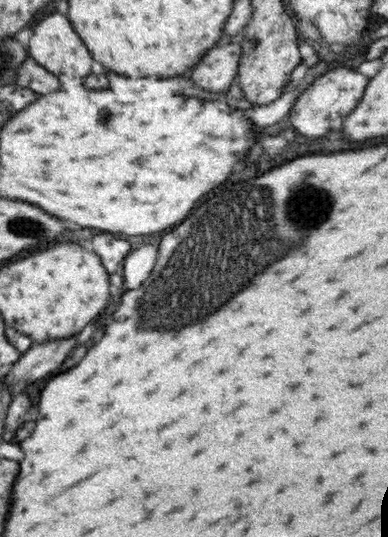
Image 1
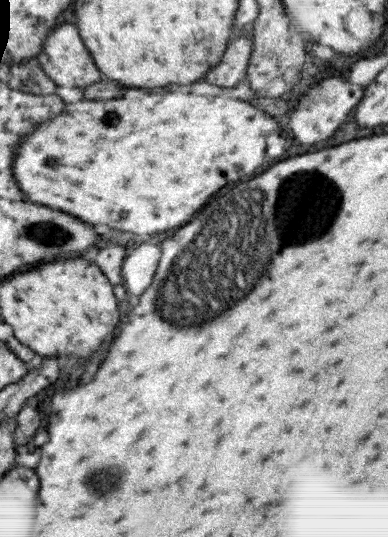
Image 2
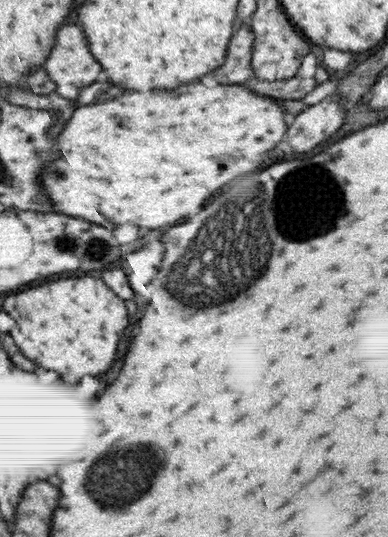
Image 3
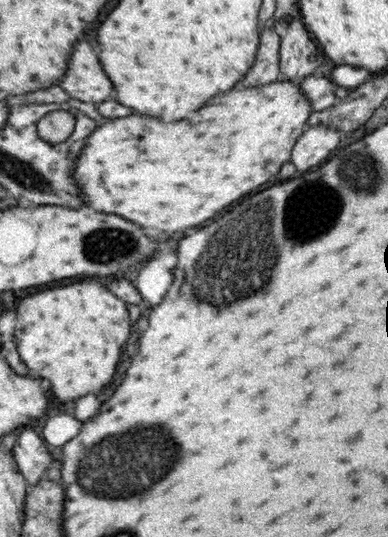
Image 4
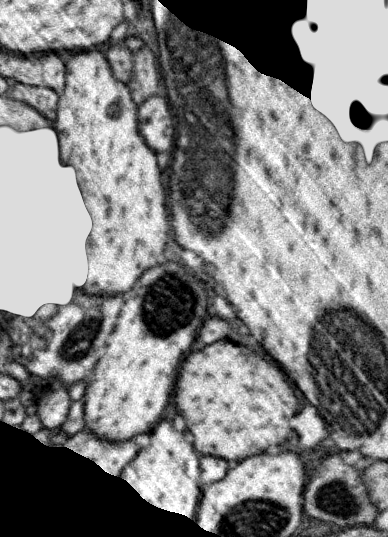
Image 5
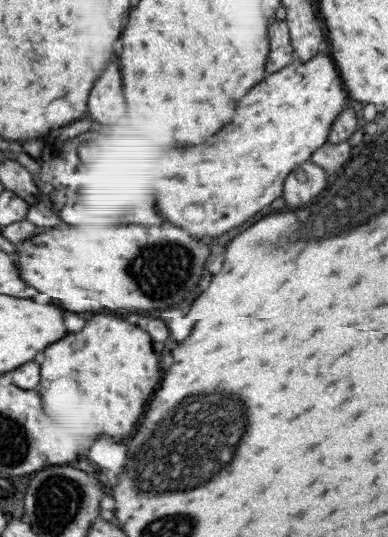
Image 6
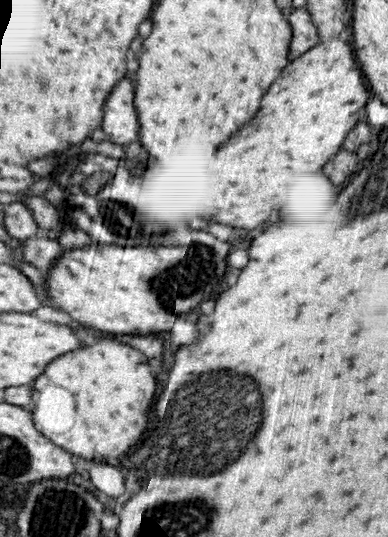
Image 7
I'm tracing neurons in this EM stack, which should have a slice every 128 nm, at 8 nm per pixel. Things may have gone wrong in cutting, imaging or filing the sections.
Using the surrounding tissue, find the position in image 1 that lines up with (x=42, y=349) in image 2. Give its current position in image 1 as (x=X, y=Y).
(x=41, y=345)

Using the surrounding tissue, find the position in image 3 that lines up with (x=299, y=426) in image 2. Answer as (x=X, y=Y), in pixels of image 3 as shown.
(x=295, y=418)

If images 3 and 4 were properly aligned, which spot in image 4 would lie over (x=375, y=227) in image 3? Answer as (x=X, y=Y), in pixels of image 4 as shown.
(x=376, y=229)

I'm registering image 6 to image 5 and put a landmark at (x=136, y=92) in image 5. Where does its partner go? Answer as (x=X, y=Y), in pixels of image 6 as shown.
(x=318, y=139)

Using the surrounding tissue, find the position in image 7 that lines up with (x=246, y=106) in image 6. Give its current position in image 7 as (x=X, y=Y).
(x=256, y=99)

